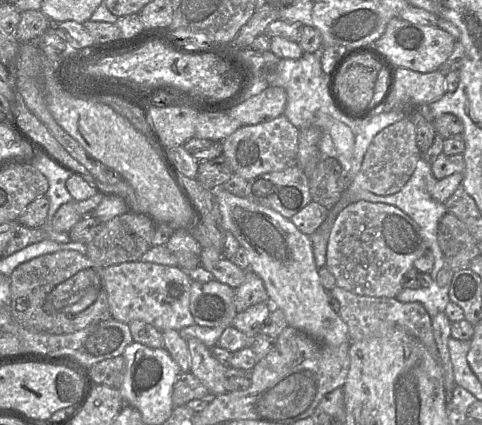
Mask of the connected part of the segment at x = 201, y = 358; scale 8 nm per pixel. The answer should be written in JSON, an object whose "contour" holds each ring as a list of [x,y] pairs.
{"contour":[[[191,337],[186,342],[190,353],[190,372],[208,389],[211,397],[226,393],[227,365],[215,359],[210,348],[199,339]]]}

